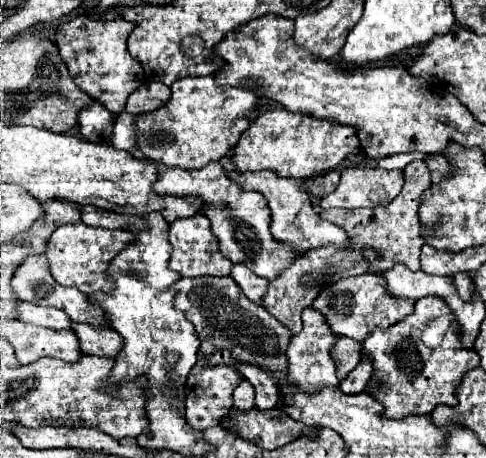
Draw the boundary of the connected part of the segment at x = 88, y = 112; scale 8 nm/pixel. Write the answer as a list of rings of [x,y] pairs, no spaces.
[[[92,99],[86,107],[78,113],[78,127],[84,139],[92,143],[112,143],[112,127],[114,127],[114,115],[98,101]]]

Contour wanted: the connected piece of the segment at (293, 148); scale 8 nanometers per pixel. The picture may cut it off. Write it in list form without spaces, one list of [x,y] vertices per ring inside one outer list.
[[[276,109],[260,115],[242,133],[238,145],[234,147],[232,165],[238,173],[270,169],[280,177],[306,179],[336,169],[354,151],[358,151],[358,139],[352,127],[340,127],[338,123],[320,123],[320,119],[312,119],[308,115]]]

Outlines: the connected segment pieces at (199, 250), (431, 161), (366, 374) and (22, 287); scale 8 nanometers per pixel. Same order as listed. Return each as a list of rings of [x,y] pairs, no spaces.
[[[192,215],[182,217],[170,223],[170,243],[172,243],[172,255],[170,255],[170,269],[178,271],[182,277],[198,277],[198,275],[228,275],[232,263],[220,255],[216,237],[210,231],[210,221],[206,215]]]
[[[428,155],[426,157],[430,175],[432,175],[432,183],[440,183],[442,179],[452,175],[452,163],[448,159],[444,159],[444,155]]]
[[[358,363],[358,367],[354,371],[350,371],[348,377],[340,383],[340,389],[346,395],[362,393],[366,389],[370,377],[372,377],[372,367],[368,367],[368,363]]]
[[[44,253],[40,255],[28,255],[24,259],[22,265],[18,265],[16,269],[16,275],[12,277],[12,289],[14,289],[14,295],[22,301],[32,301],[32,303],[38,303],[38,305],[44,305],[44,307],[56,307],[56,309],[62,309],[64,313],[70,315],[72,321],[78,321],[78,323],[92,323],[92,325],[100,325],[100,327],[106,327],[108,321],[104,321],[104,313],[100,313],[100,307],[92,307],[88,303],[88,297],[82,293],[82,291],[76,291],[72,287],[64,287],[64,285],[58,285],[50,273],[50,263],[46,259]]]

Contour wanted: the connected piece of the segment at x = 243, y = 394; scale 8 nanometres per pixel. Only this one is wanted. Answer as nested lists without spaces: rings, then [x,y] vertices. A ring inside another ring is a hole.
[[[242,379],[240,385],[234,389],[234,407],[238,411],[246,411],[254,407],[254,387],[246,379]]]

